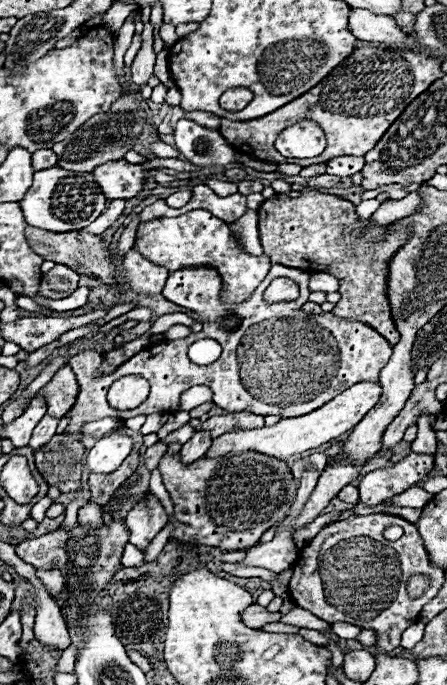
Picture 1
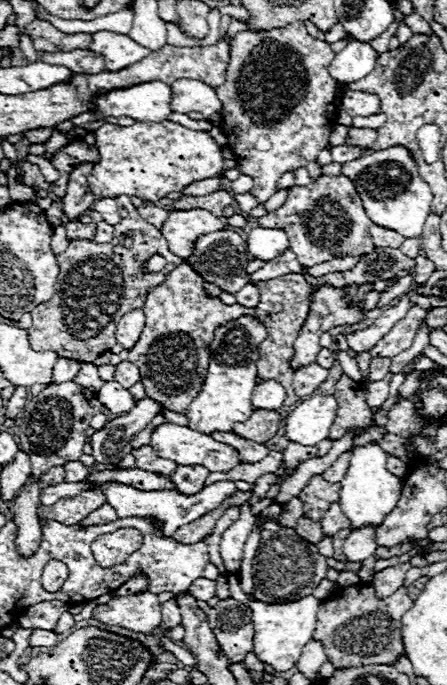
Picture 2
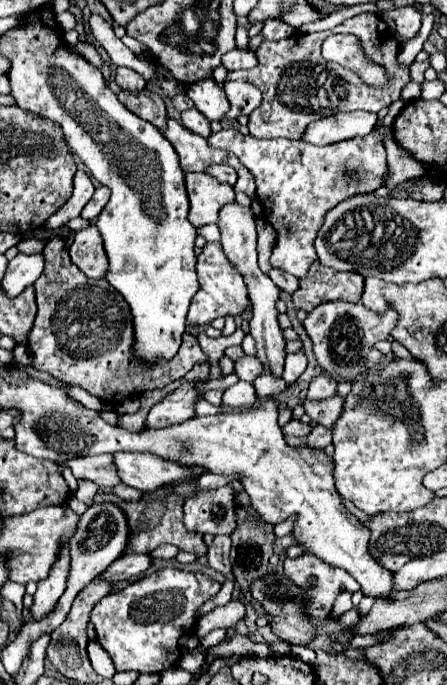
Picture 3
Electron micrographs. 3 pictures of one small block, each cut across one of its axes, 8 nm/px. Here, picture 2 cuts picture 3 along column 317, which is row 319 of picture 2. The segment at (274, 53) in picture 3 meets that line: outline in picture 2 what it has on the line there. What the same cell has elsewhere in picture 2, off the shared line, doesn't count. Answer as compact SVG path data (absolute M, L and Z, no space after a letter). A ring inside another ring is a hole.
M120 196L116 204L118 204L122 220L114 226L116 232L114 232L112 242L98 244L90 240L72 240L66 252L56 256L58 268L60 268L58 282L56 282L56 294L48 302L42 302L40 306L32 310L32 326L28 328L28 342L32 350L52 350L60 354L60 358L70 358L70 360L92 364L100 354L108 352L116 344L116 338L114 338L116 322L120 322L120 318L128 314L128 310L142 308L148 288L160 284L164 276L182 262L182 258L178 258L176 254L168 250L168 242L164 234L138 214L138 210L134 208L128 196ZM154 254L160 254L162 258L166 258L166 266L156 274L144 274L144 262Z

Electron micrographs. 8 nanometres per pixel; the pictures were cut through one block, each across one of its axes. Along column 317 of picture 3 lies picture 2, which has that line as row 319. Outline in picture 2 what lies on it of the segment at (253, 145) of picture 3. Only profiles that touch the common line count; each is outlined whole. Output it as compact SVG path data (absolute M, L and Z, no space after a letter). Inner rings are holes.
M182 262L162 284L148 292L142 310L146 316L144 332L130 350L128 360L140 368L146 394L174 412L184 412L192 398L200 394L210 362L208 344L216 328L230 322L230 318L240 318L240 314L258 318L254 308L244 308L240 304L226 306L218 298L210 298L204 292L200 274L196 274L188 262Z

